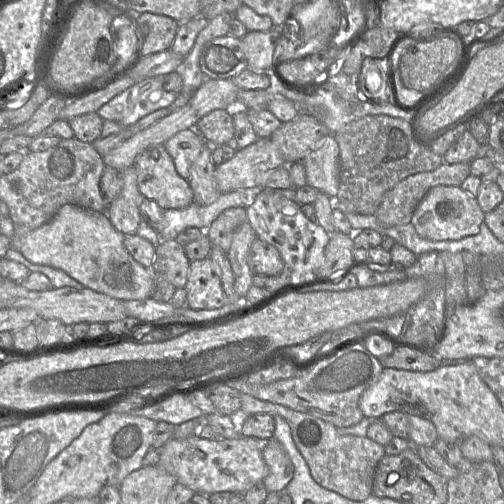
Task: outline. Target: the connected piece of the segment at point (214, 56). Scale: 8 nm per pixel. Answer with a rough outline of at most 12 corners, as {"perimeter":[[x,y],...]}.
{"perimeter":[[241,38],[204,45],[205,78],[233,78],[247,68]]}

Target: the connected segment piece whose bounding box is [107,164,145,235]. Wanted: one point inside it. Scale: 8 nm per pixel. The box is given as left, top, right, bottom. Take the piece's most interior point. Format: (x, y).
(124, 213)

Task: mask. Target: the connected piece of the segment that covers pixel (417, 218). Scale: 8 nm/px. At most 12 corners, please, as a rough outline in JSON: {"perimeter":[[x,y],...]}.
{"perimeter":[[467,181],[440,184],[411,222],[443,240],[485,229],[485,211]]}

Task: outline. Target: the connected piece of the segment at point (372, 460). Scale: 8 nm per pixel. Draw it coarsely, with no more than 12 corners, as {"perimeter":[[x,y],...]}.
{"perimeter":[[241,394],[243,413],[279,415],[321,486],[376,493],[387,445]]}

